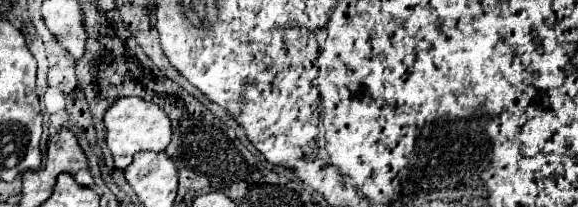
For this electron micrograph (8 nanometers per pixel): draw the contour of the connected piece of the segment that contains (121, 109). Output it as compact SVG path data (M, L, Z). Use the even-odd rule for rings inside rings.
M118 98L112 102L112 106L104 114L104 126L106 126L106 144L112 152L116 168L126 168L132 162L132 156L136 152L152 150L162 152L172 136L170 120L166 112L156 106L154 102L146 102L142 98Z

